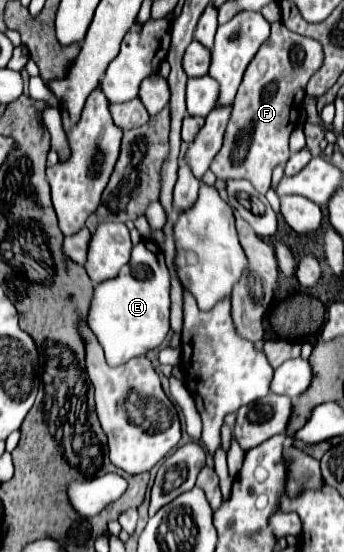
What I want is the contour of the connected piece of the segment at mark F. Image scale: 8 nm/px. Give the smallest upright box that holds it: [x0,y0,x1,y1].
[211,22,323,194]

